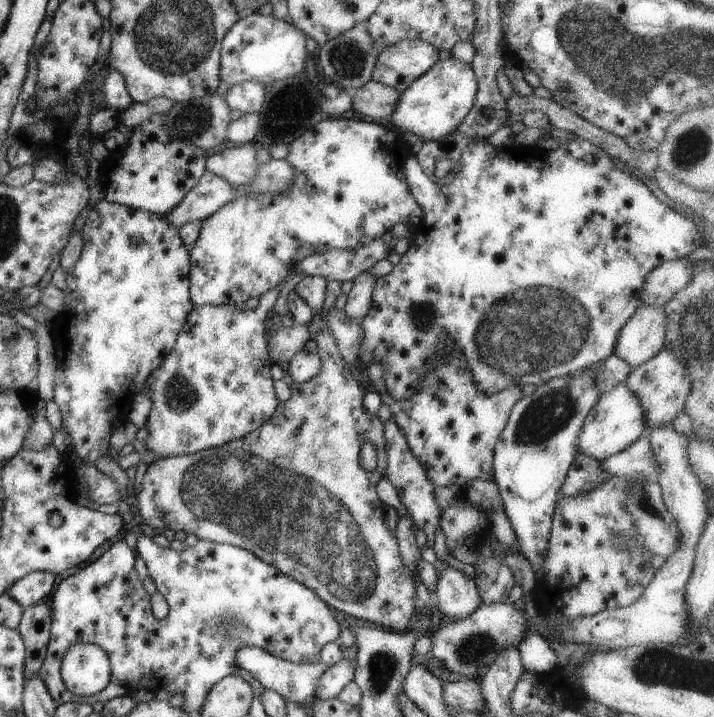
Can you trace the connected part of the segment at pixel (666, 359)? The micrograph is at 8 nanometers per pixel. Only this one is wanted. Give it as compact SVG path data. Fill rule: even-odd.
M664 348L638 368L632 369L625 383L644 409L645 425L648 427L649 434L652 429L672 423L675 417L683 412L692 379L684 363Z

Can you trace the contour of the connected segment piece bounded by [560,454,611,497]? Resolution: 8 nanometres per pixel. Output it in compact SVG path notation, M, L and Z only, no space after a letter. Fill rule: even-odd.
M578 454L570 465L560 496L573 497L595 489L600 483L610 478L609 473L600 470L600 461Z

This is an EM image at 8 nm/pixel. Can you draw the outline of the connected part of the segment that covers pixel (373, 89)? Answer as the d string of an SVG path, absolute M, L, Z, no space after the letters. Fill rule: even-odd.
M374 80L351 91L352 115L368 116L368 120L380 123L389 122L401 95L395 88Z

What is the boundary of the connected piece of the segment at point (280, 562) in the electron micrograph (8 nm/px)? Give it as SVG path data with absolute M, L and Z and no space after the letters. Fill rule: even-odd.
M329 281L325 294L325 301L322 310L317 311L322 316L322 328L316 336L315 341L318 345L318 352L322 361L320 372L306 382L299 383L294 381L291 388L291 396L285 401L278 403L274 414L260 428L253 430L250 434L242 438L224 443L221 447L204 449L199 453L189 455L178 455L173 457L161 458L148 465L142 481L142 490L137 494L135 508L146 523L153 526L157 532L168 533L168 530L182 530L186 534L194 534L198 539L206 539L217 543L228 543L252 551L260 560L273 564L282 574L297 580L300 584L311 588L330 608L339 610L352 616L353 618L362 618L372 624L377 624L381 628L394 630L398 633L408 629L408 622L415 614L414 598L418 579L415 578L412 571L405 565L400 554L399 544L395 533L386 528L383 514L385 504L380 501L376 493L377 483L385 476L387 467L387 444L384 434L385 424L380 420L377 413L370 413L364 409L362 400L364 393L358 386L356 378L352 376L347 362L340 356L337 342L331 333L325 314L334 307L336 298L342 294L341 281ZM364 442L371 442L377 448L377 467L373 471L367 471L362 468L359 461L360 447Z

